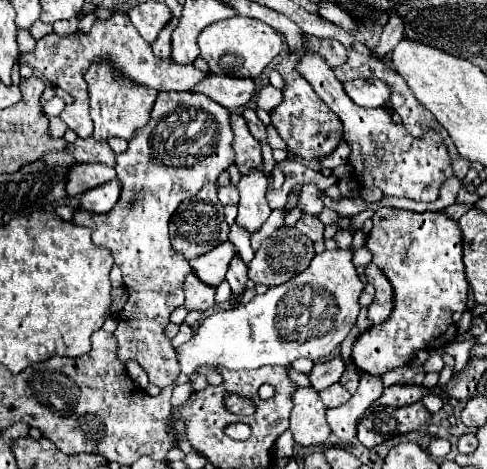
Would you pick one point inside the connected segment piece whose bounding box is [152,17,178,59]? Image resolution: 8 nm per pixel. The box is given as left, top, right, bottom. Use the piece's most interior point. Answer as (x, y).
(161, 47)

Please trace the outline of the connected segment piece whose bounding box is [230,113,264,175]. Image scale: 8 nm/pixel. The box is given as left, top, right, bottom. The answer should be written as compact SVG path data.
M232 113L230 115L232 121L232 129L234 129L234 143L232 149L236 153L236 167L240 169L242 175L250 173L252 169L256 171L264 171L264 161L262 161L262 151L260 151L260 143L250 135L246 121L242 119L242 115Z

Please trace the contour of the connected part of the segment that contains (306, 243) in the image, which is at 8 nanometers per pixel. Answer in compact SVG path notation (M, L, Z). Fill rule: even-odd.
M282 225L268 239L264 239L260 249L256 251L256 255L248 267L248 279L252 279L254 283L262 283L266 287L282 285L288 279L292 279L294 275L298 275L300 271L308 269L312 257L314 257L314 243L310 239L306 239L306 235L302 235L296 227Z

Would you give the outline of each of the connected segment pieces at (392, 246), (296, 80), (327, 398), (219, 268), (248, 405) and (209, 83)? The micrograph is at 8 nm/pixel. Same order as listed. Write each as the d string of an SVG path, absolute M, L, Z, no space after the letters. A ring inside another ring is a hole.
M380 207L372 221L374 227L366 235L366 247L374 257L374 265L382 269L394 289L394 309L384 323L370 327L356 339L352 347L352 361L364 373L382 375L410 363L420 349L440 349L456 339L458 327L452 321L452 313L462 313L466 309L468 281L462 263L462 233L454 219L446 217L444 213L414 213L394 207Z
M288 55L276 65L276 71L284 79L284 89L282 89L284 99L274 111L270 111L270 119L272 119L272 125L278 129L282 141L286 143L288 153L300 159L324 159L344 139L344 131L342 131L344 127L342 127L342 121L334 115L334 111L330 111L326 103L322 103L322 99L314 95L314 89L310 87L310 83L306 83L306 79L302 79L302 75L294 71L296 65L298 65L298 55Z
M334 383L330 387L326 387L324 391L320 391L320 399L324 401L326 407L340 407L344 403L348 403L350 399L350 391L346 391L340 383Z
M226 241L226 243L220 243L218 247L214 247L214 251L208 251L206 255L200 255L198 259L192 259L190 265L194 267L196 275L204 283L208 283L212 287L218 287L224 281L230 259L234 259L234 255L236 255L234 245L230 241Z
M228 395L226 397L226 407L236 413L236 415L252 415L254 413L254 405L248 399L238 399L238 395Z
M206 75L192 87L192 93L204 93L222 107L234 109L244 107L252 95L256 93L252 79L238 79L238 77L224 77L224 75Z

